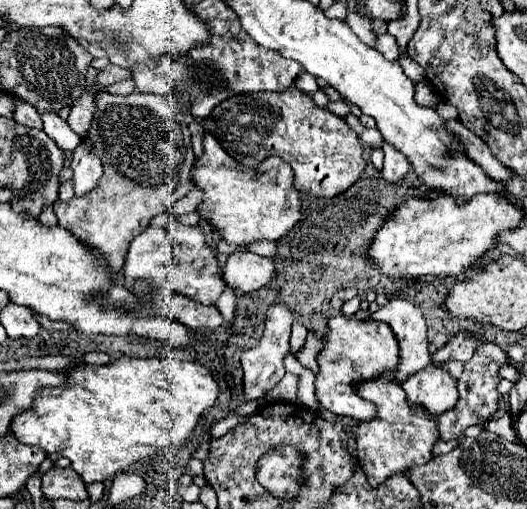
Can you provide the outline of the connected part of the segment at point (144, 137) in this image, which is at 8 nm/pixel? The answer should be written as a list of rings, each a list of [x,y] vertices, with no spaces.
[[[103,91],[97,95],[89,137],[103,161],[103,175],[91,193],[57,201],[53,211],[59,219],[59,227],[101,253],[115,275],[123,269],[129,243],[147,229],[155,215],[169,211],[175,201],[193,189],[189,187],[189,171],[195,163],[191,133],[175,119],[175,105],[163,95],[141,91],[111,95]]]

